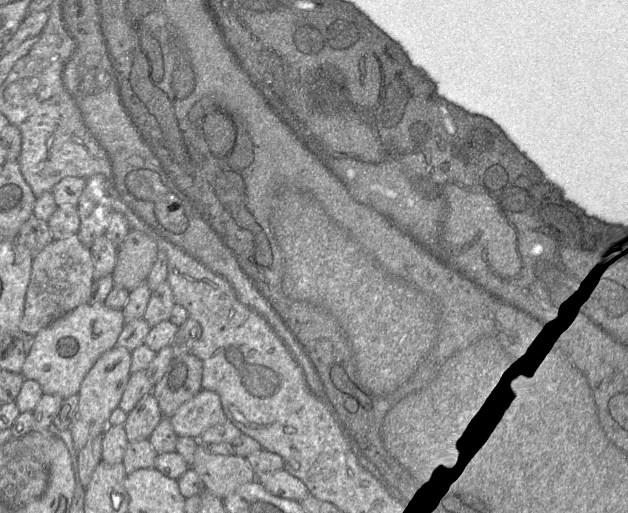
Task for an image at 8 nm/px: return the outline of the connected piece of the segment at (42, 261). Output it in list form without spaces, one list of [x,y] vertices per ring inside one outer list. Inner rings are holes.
[[[77,234],[53,240],[34,256],[27,287],[20,332],[35,336],[41,329],[64,317],[78,306],[89,303],[94,283],[93,258]]]

